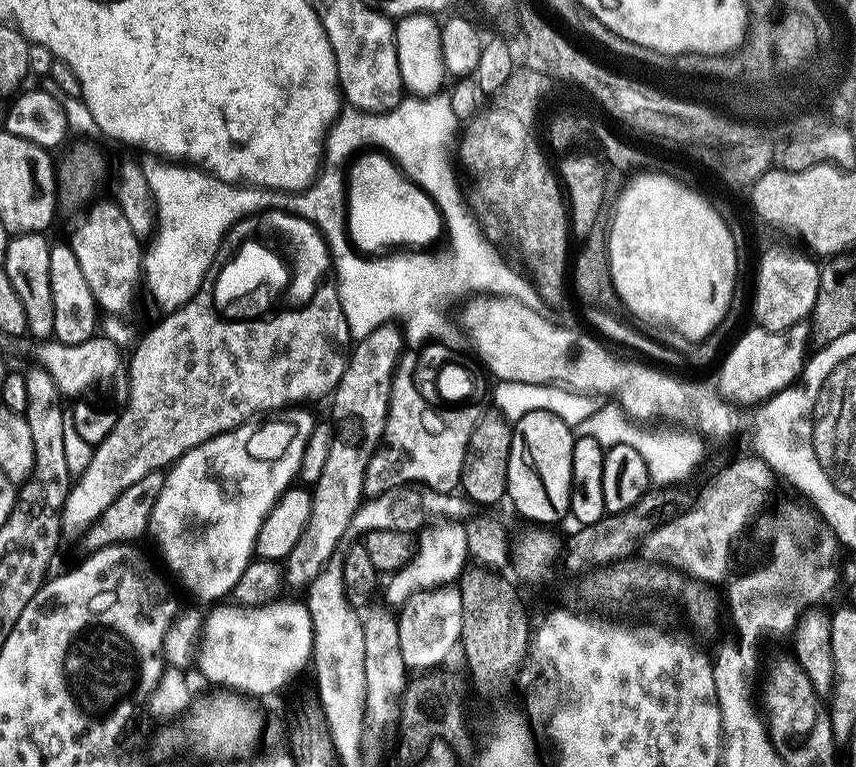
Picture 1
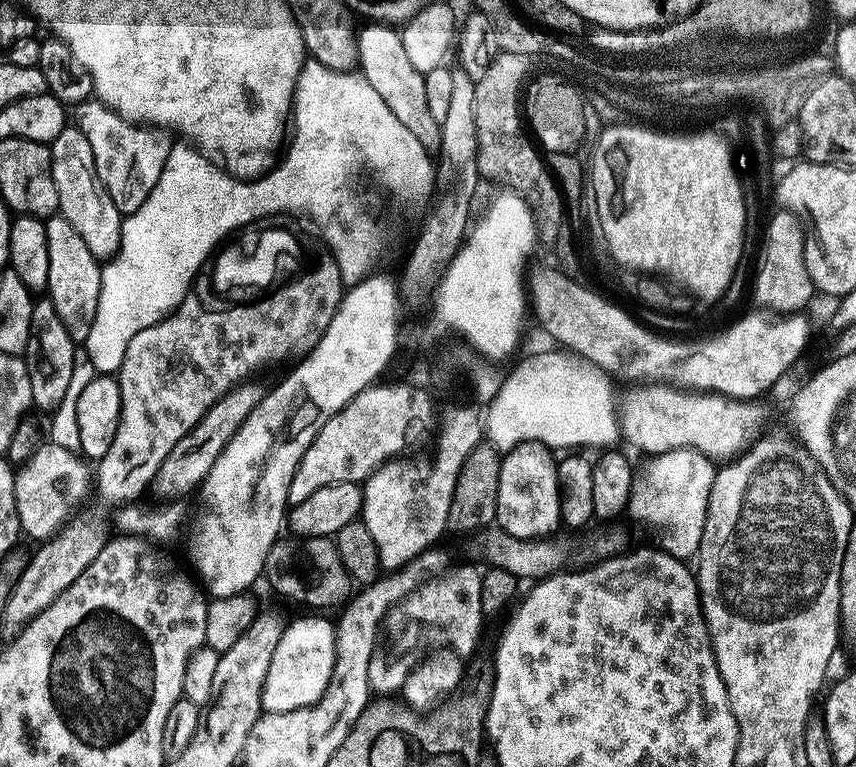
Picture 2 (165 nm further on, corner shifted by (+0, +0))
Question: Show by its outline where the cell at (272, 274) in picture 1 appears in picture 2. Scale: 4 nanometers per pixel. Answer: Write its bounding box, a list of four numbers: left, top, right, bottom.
[212,228,301,305]

